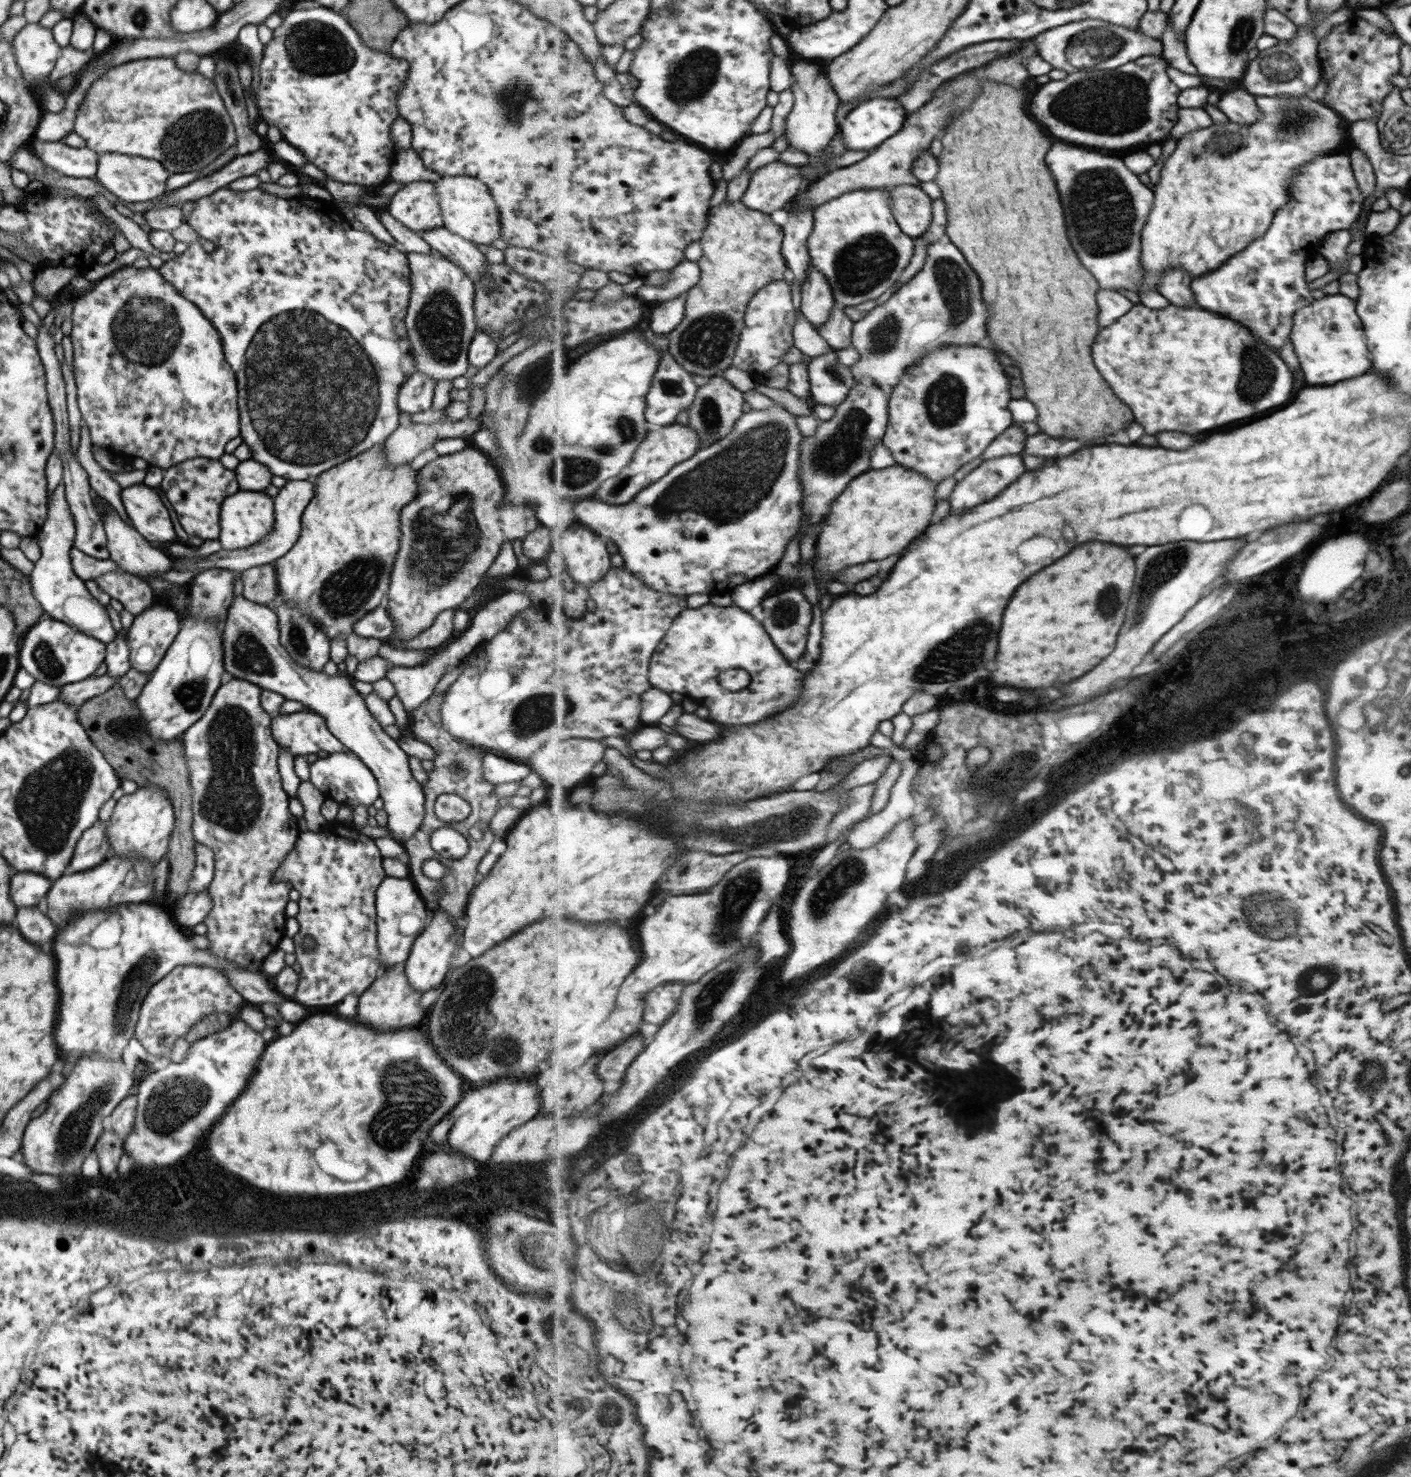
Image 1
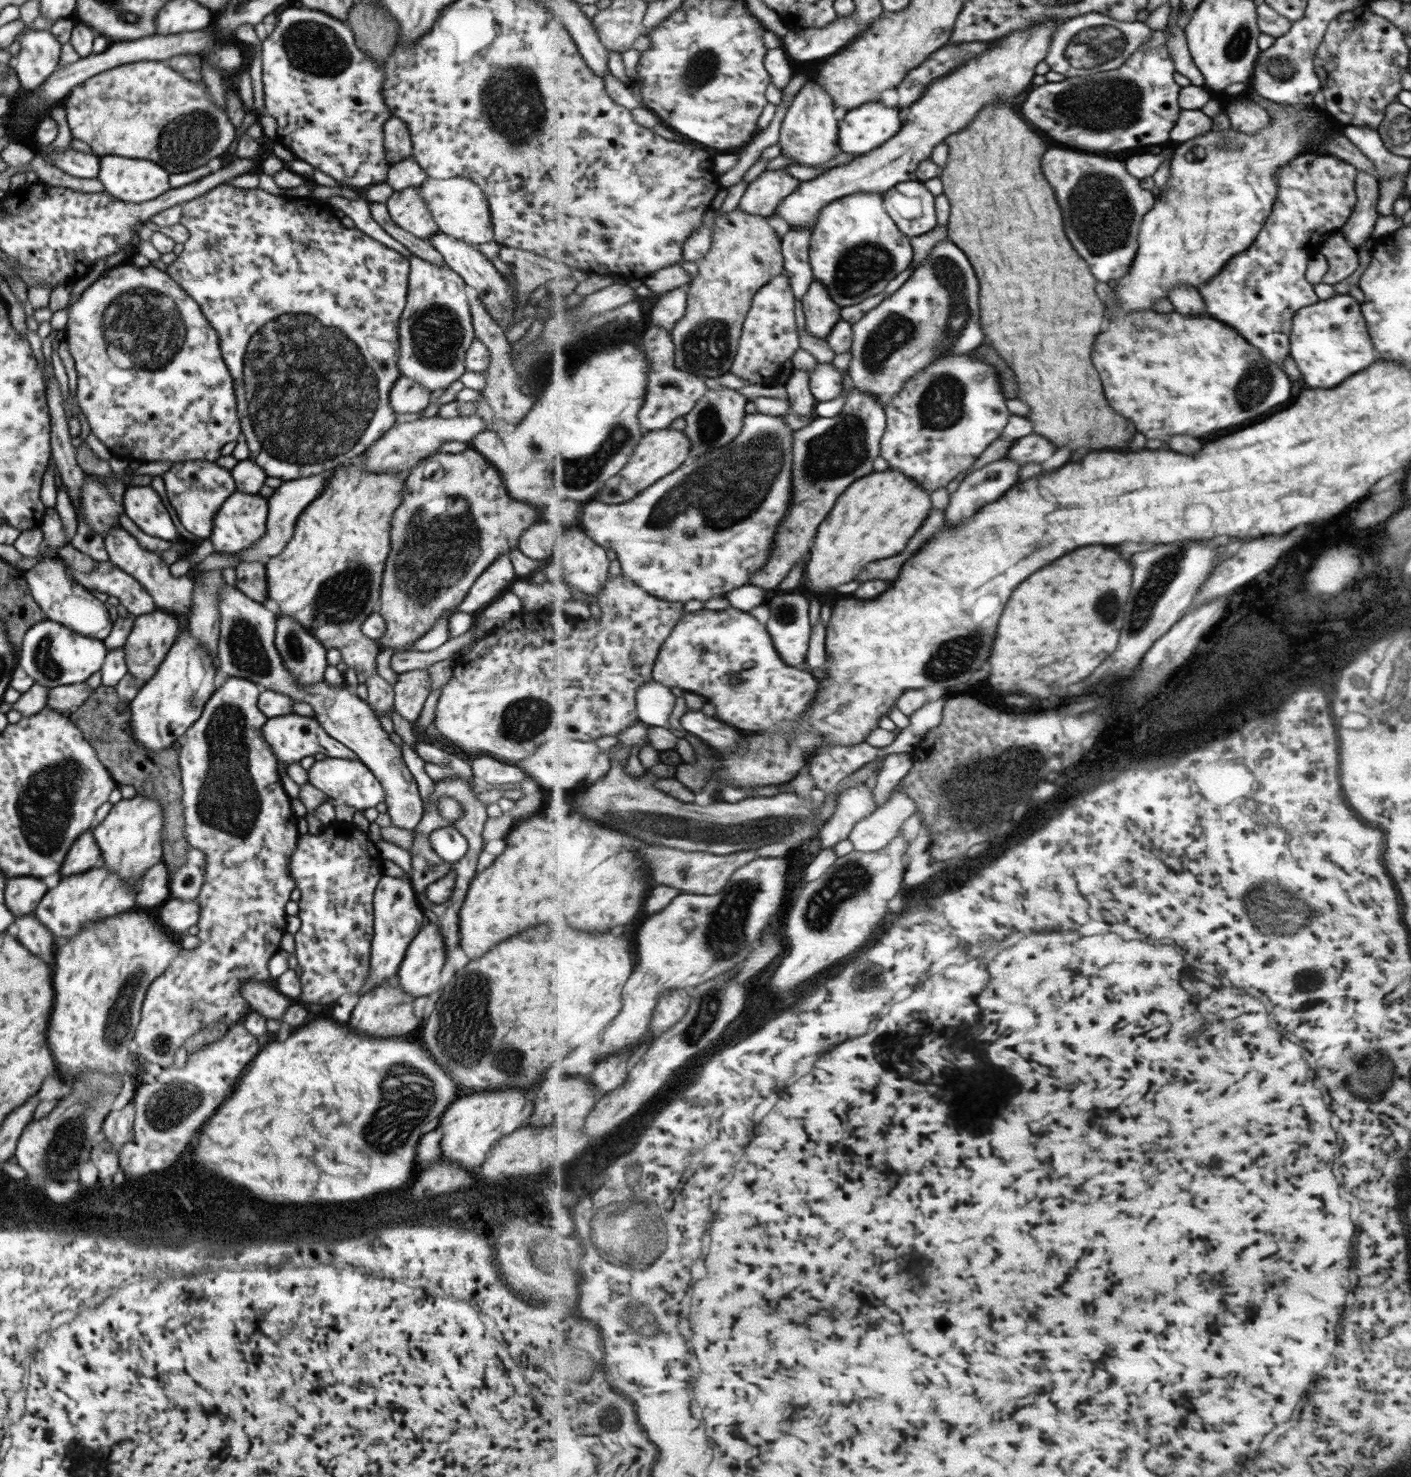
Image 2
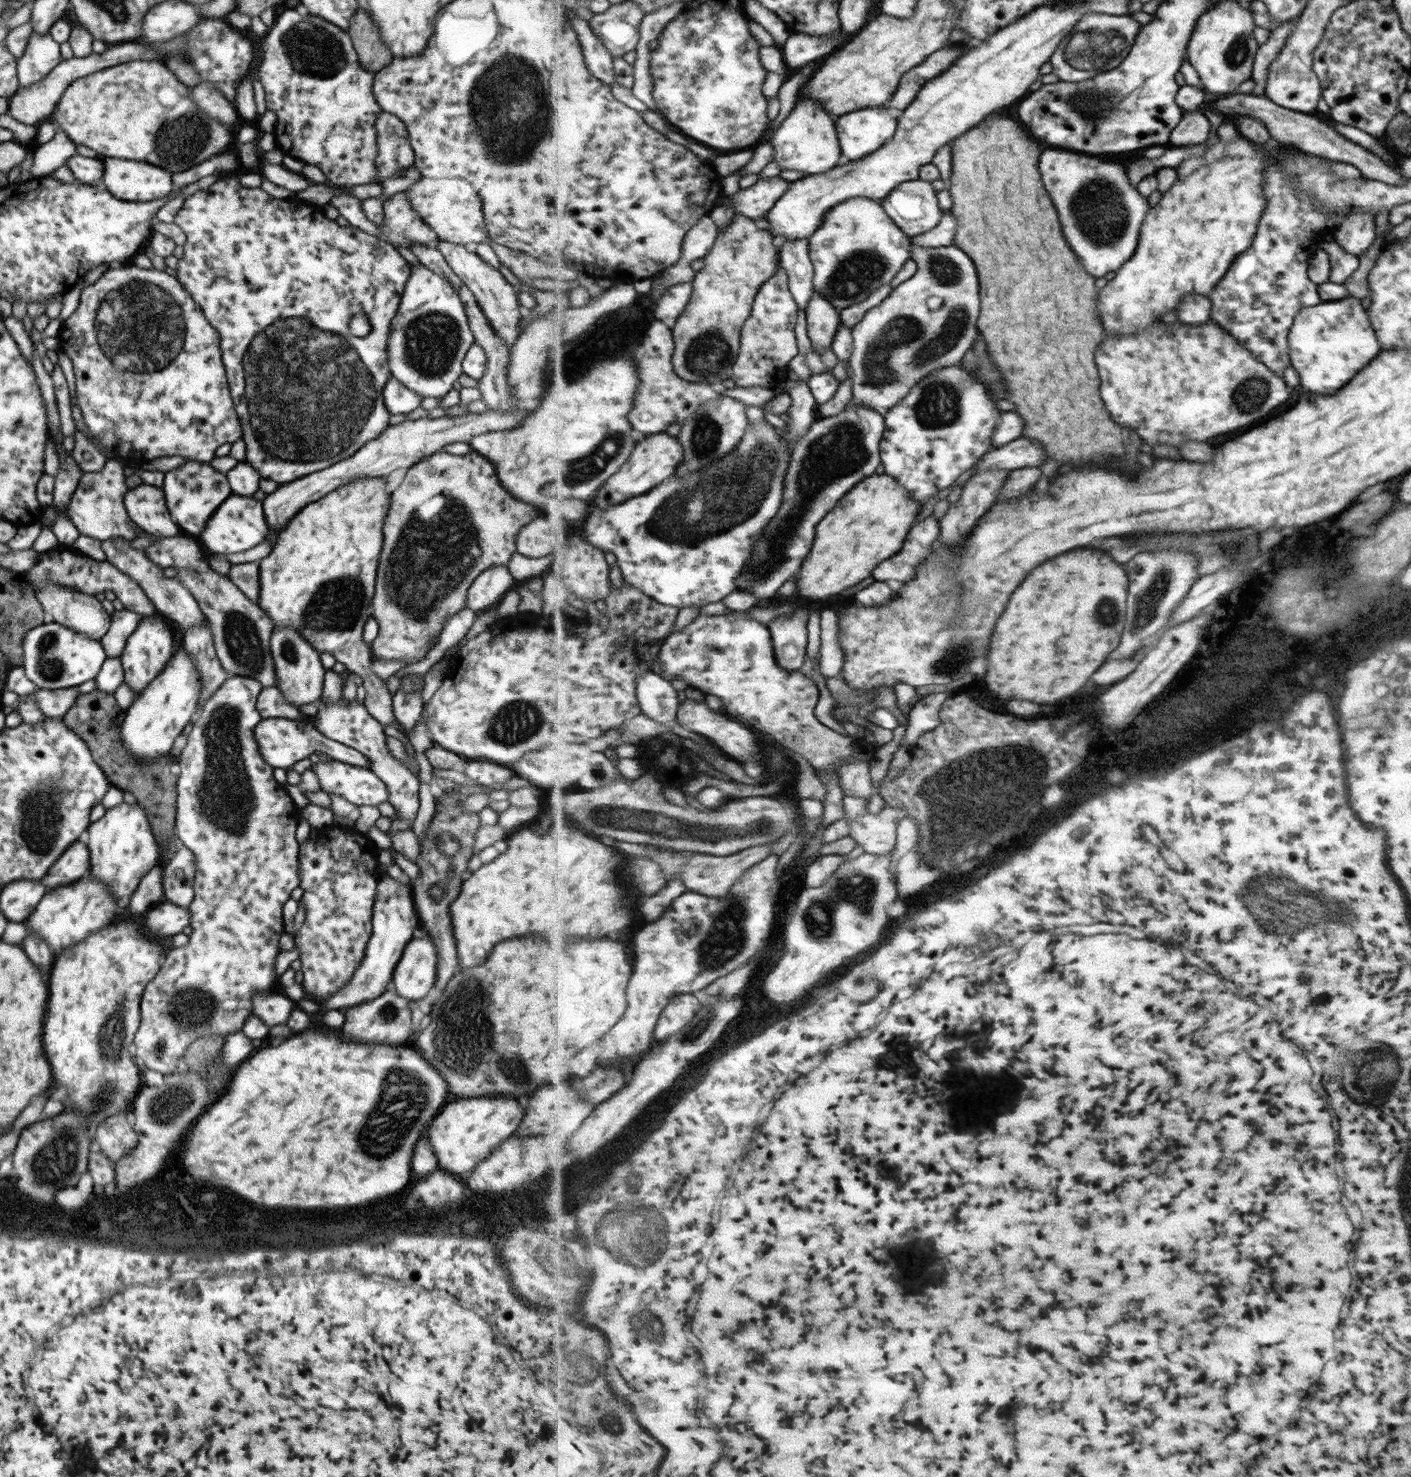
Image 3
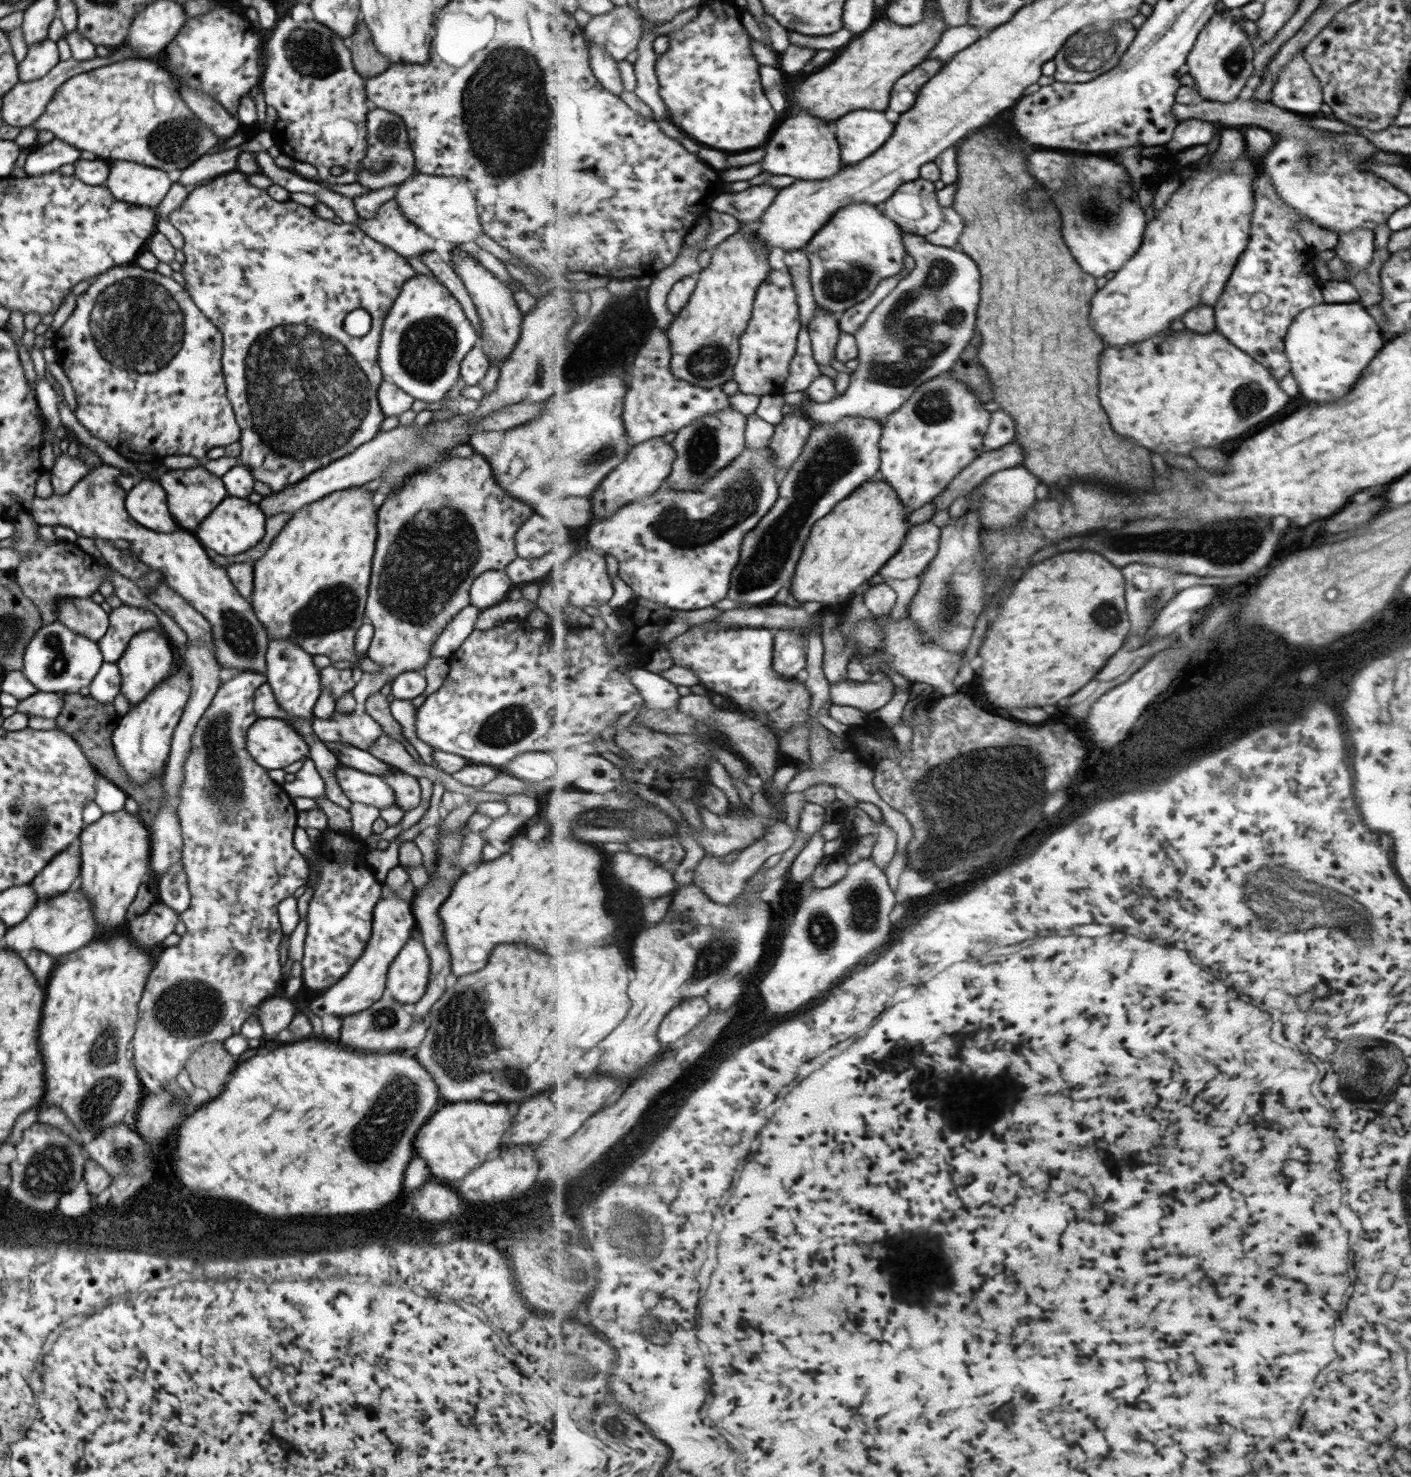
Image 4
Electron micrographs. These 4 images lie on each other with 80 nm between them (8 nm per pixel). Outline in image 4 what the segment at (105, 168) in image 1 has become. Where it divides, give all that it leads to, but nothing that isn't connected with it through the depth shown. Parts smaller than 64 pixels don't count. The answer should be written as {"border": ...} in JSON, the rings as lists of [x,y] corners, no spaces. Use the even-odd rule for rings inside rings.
{"border":[[[107,161],[109,172],[103,184],[118,201],[155,210],[172,185],[165,171],[136,162]]]}

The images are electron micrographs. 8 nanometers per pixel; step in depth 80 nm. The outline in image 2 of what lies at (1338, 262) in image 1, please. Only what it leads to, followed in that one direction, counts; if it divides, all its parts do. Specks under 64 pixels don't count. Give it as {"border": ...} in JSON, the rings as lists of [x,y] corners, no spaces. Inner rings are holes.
{"border":[[[1339,231],[1327,236],[1317,252],[1325,257],[1328,264],[1325,274],[1321,277],[1321,284],[1333,285],[1341,282],[1357,268],[1357,252],[1346,243]]]}

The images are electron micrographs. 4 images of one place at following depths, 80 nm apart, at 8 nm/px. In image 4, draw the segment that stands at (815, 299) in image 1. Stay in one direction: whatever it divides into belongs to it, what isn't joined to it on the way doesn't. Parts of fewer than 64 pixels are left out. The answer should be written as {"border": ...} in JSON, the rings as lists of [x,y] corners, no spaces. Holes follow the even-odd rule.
{"border":[[[818,306],[815,320],[809,326],[810,338],[814,358],[819,364],[829,365],[833,358],[837,358],[836,350],[841,337],[839,317],[830,310]]]}

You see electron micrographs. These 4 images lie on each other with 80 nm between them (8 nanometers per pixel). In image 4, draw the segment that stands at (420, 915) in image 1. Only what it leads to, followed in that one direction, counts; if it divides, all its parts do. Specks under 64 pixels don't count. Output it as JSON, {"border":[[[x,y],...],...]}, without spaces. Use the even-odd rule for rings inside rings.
{"border":[[[383,881],[380,883],[381,896],[375,903],[372,912],[372,923],[369,941],[361,956],[351,965],[351,968],[328,990],[317,993],[309,1004],[309,1012],[319,1018],[323,1014],[333,1014],[343,1018],[345,1015],[361,1013],[383,996],[389,964],[393,962],[401,947],[408,942],[416,922],[410,909],[410,903],[394,893]]]}

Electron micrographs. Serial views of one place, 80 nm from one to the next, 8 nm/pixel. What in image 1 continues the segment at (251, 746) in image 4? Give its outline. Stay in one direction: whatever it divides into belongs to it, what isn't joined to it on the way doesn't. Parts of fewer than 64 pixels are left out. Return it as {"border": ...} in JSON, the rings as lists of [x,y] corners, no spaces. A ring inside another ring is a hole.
{"border":[[[305,708],[291,715],[277,714],[270,720],[271,738],[290,755],[306,756],[323,750],[328,754],[349,751],[327,730],[322,716]]]}

